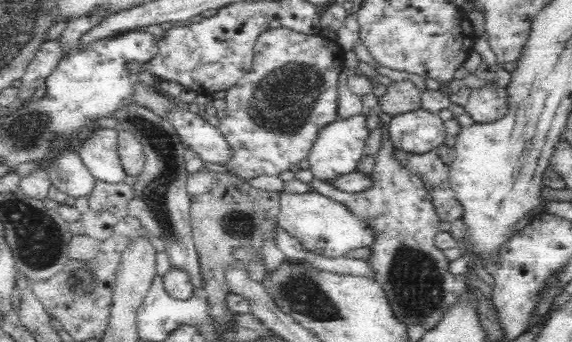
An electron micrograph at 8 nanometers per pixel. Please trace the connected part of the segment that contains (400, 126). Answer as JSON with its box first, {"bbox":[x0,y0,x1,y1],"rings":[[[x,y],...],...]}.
{"bbox":[389,107,446,153],"rings":[[[422,107],[393,116],[389,125],[391,144],[410,153],[426,153],[446,139],[444,121]]]}

